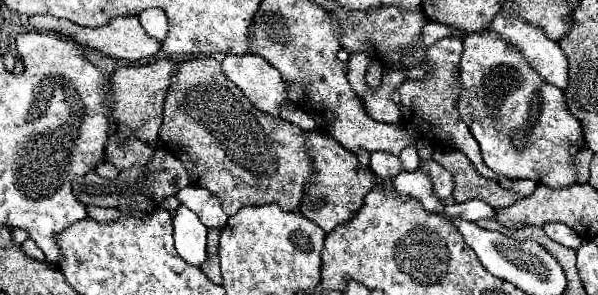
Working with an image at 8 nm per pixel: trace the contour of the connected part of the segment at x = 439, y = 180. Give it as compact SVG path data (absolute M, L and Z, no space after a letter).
M429 162L429 164L425 164L425 172L431 174L433 188L435 188L435 192L441 198L451 196L451 192L453 192L453 178L451 178L451 174L443 166L439 166L437 162Z

